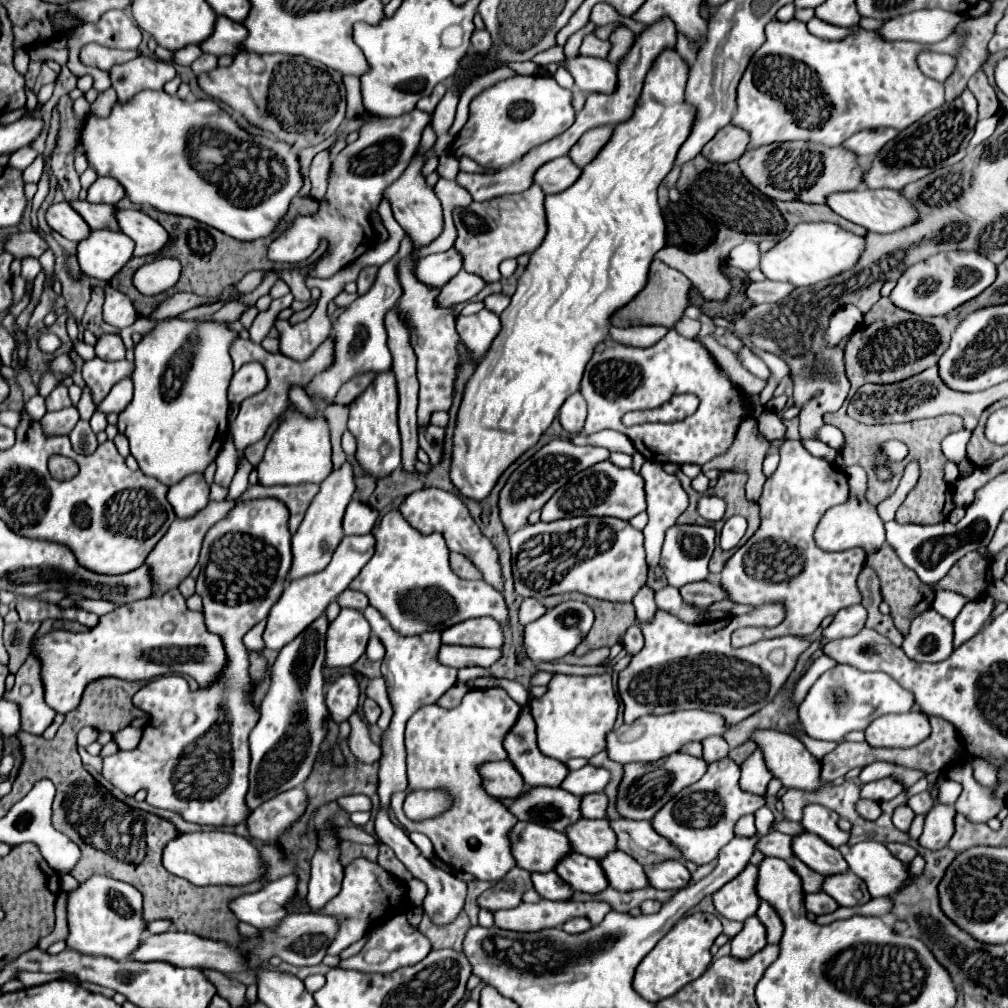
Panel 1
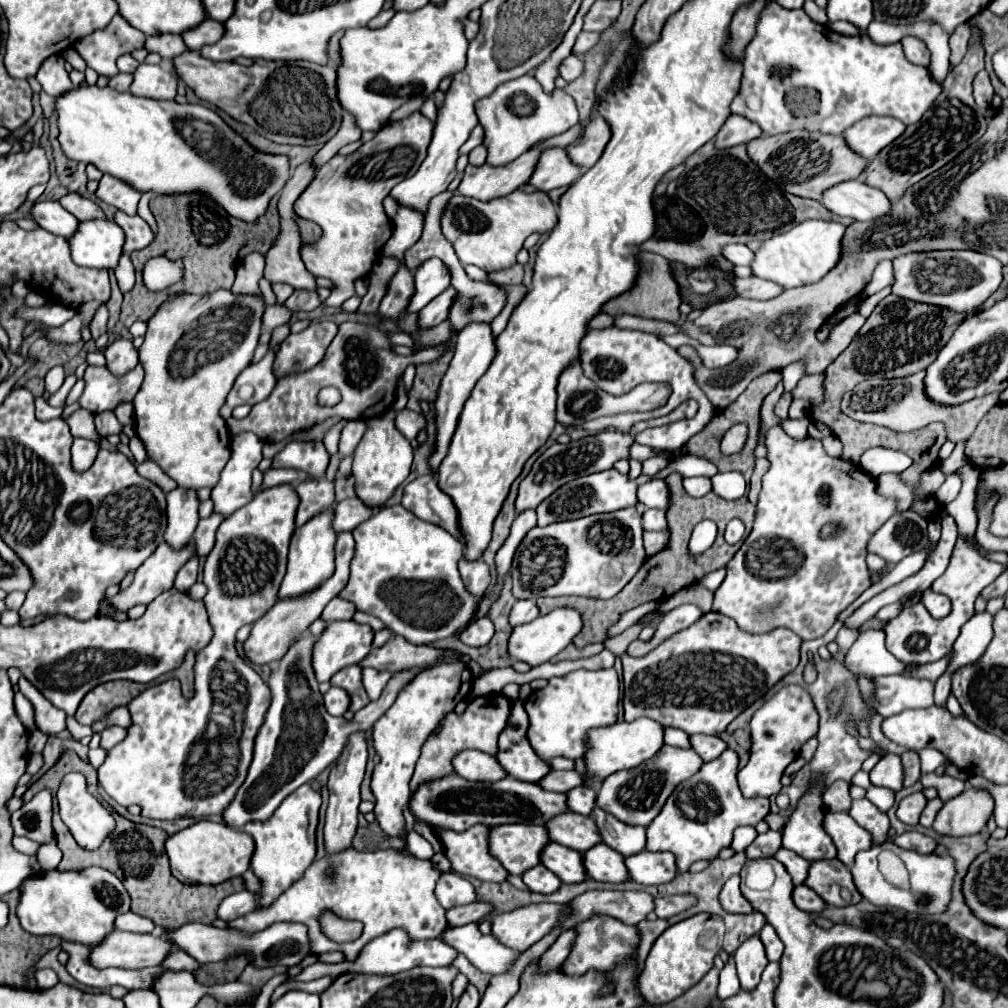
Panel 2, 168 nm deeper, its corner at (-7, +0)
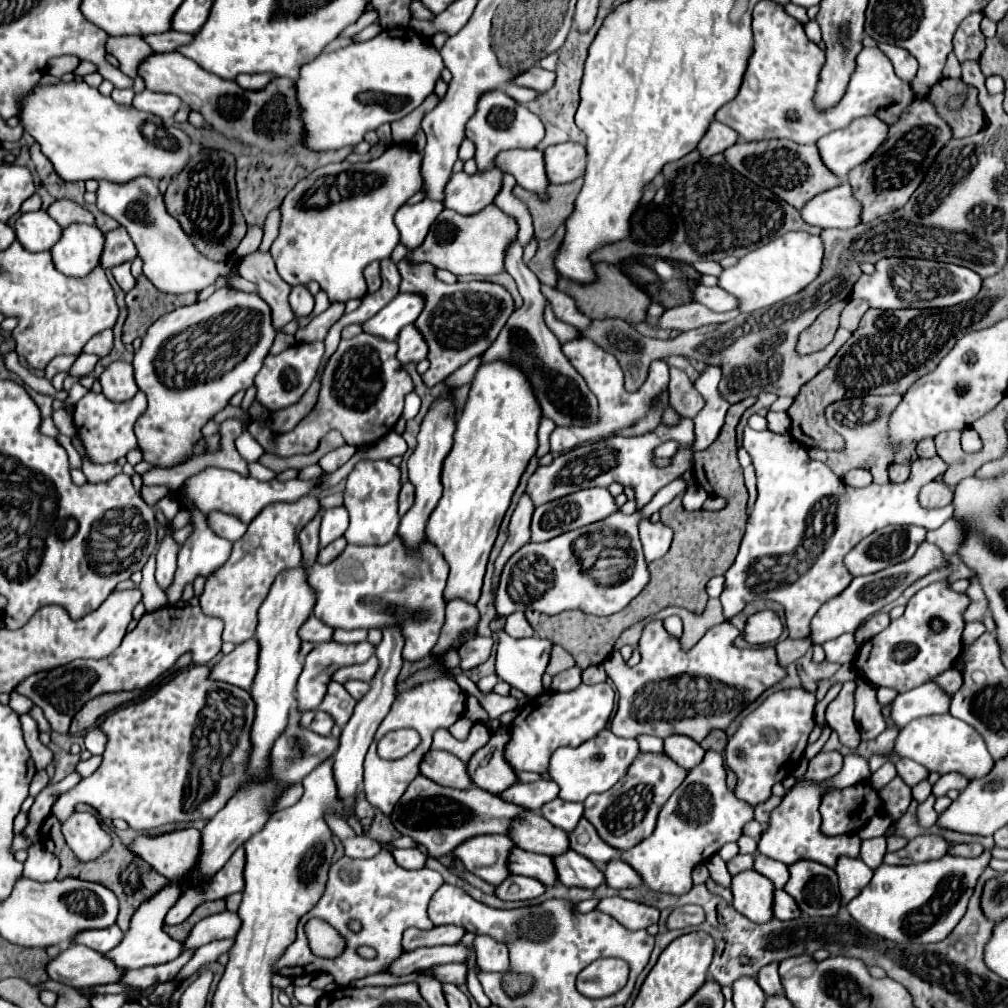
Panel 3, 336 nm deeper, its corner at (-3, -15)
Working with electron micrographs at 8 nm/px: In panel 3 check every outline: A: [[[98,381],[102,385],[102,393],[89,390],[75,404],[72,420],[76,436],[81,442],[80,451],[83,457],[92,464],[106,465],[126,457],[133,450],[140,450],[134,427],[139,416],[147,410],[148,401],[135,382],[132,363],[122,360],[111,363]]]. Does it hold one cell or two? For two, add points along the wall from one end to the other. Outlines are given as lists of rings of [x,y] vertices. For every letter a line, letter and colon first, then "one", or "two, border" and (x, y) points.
A: two, border (140, 390), (133, 398), (120, 402), (111, 400), (104, 394), (101, 394)

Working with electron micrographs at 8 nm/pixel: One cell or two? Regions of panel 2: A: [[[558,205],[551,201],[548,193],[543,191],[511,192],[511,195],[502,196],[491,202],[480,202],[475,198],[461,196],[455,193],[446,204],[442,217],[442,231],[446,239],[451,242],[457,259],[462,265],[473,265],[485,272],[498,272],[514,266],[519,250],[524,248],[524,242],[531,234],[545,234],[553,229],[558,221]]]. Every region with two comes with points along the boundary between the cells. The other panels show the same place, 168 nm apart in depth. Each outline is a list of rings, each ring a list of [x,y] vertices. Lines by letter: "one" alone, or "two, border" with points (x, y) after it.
A: one

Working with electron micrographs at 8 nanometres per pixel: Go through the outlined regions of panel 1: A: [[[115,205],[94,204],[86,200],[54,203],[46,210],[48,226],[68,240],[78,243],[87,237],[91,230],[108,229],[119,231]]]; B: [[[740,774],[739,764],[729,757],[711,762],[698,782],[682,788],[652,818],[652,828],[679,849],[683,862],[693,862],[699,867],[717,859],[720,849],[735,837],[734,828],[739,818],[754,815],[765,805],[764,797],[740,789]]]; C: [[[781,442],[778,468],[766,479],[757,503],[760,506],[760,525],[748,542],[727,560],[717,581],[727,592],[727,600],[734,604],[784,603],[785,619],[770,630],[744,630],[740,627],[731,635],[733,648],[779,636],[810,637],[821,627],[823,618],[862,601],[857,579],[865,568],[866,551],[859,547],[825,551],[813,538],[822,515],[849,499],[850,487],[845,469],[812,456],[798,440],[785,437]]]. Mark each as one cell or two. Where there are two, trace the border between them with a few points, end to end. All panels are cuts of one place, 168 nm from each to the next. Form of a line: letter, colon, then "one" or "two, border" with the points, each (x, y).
A: two, border (69, 202), (69, 205), (91, 229)
B: one
C: one

